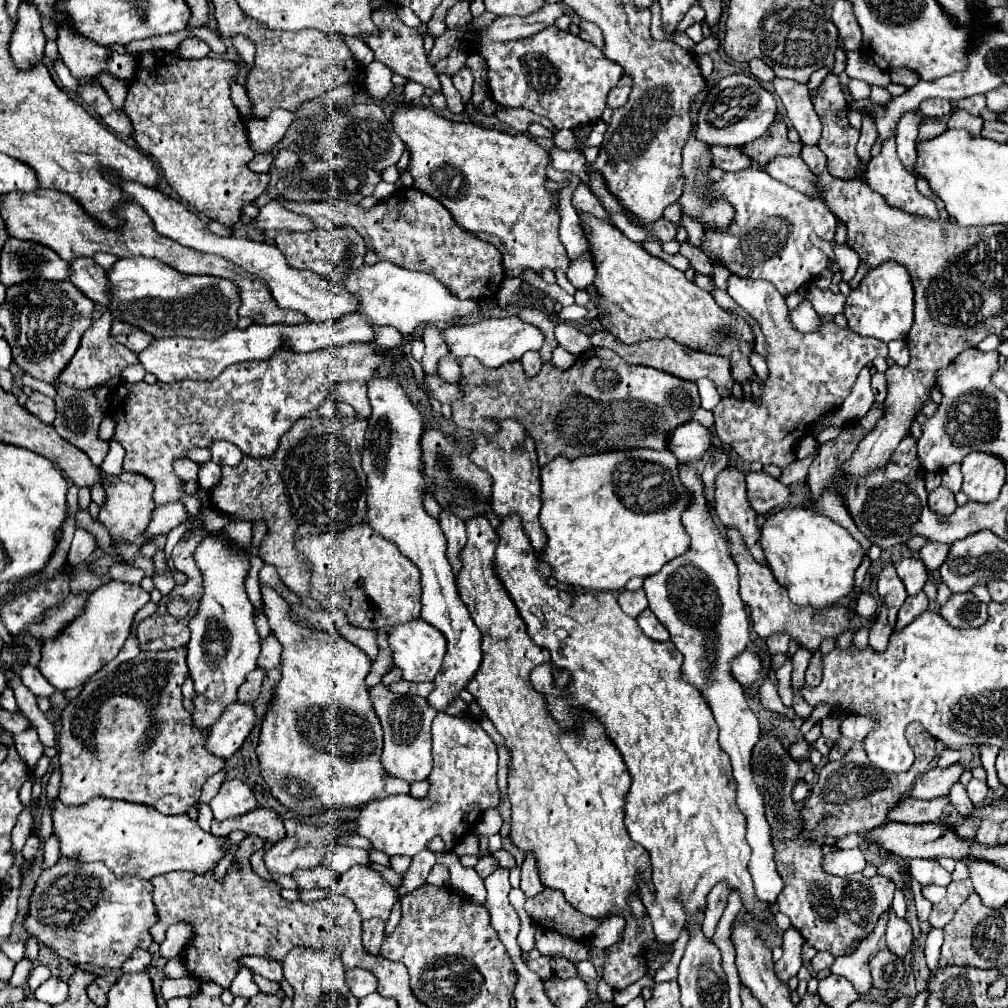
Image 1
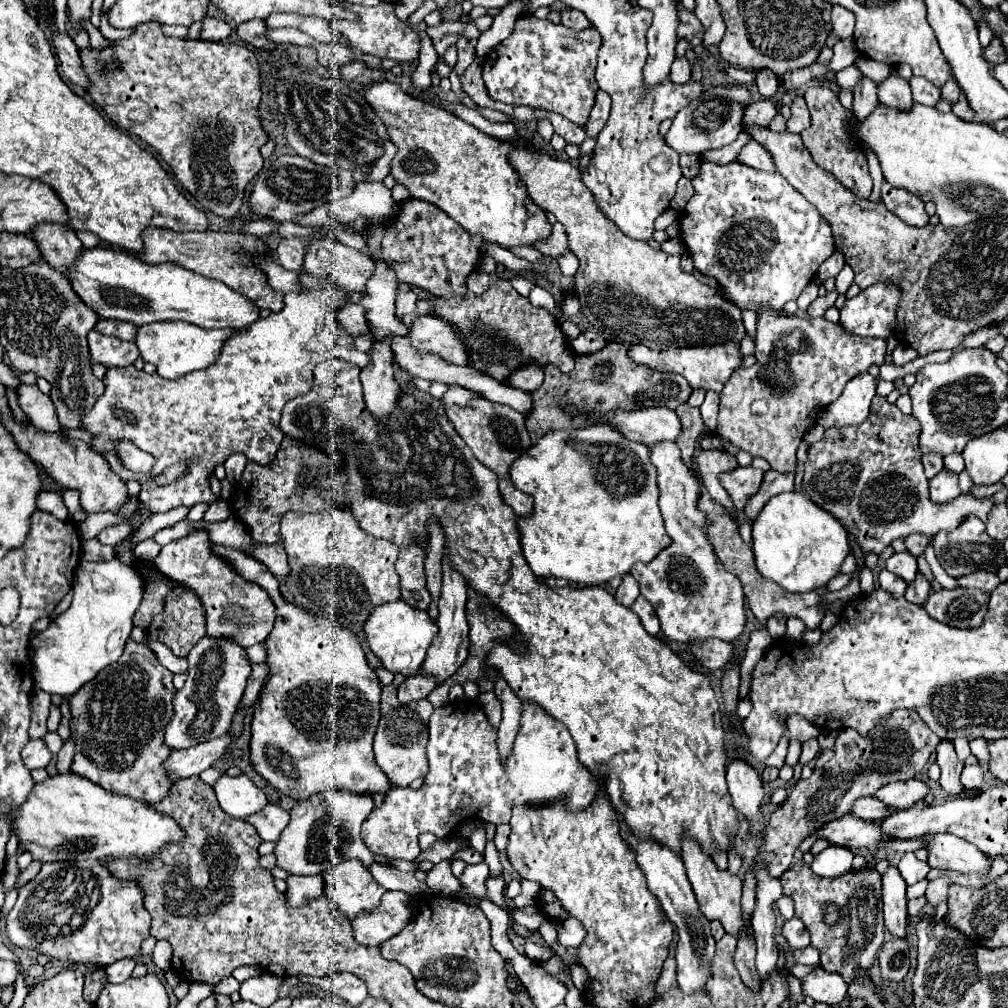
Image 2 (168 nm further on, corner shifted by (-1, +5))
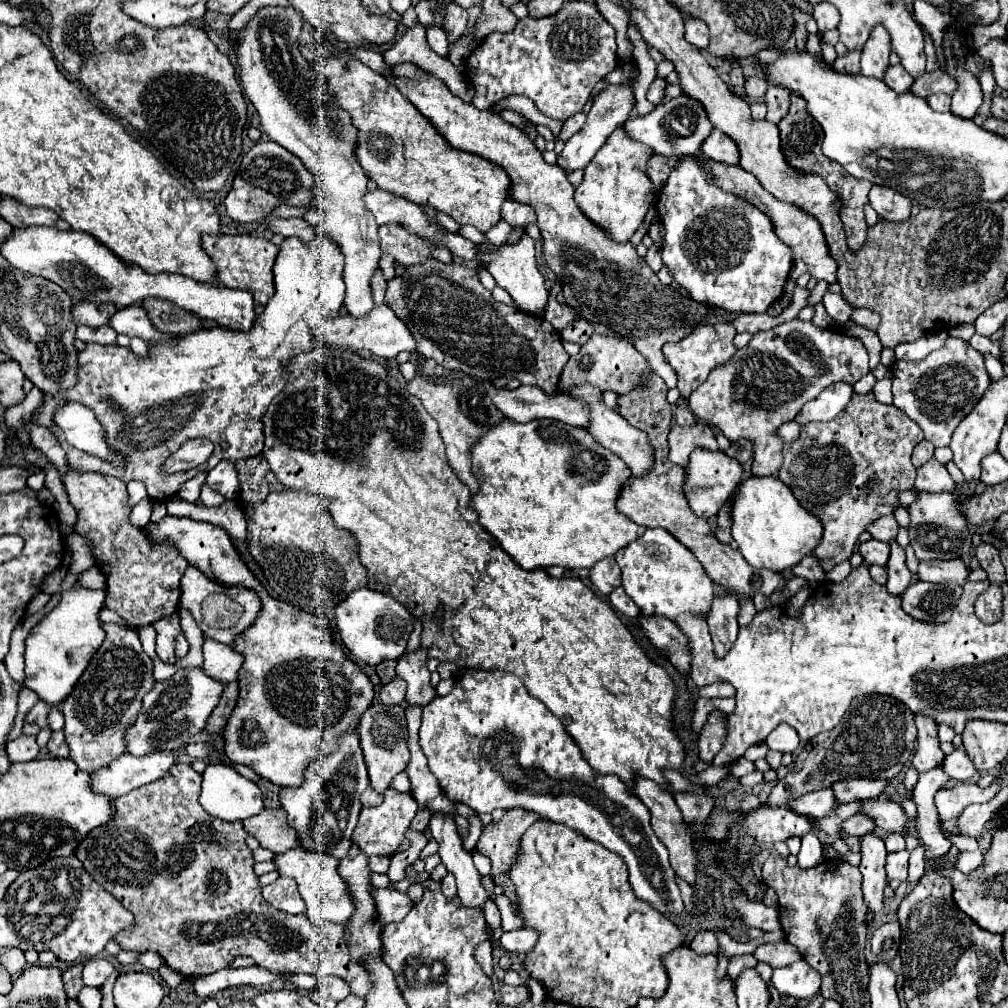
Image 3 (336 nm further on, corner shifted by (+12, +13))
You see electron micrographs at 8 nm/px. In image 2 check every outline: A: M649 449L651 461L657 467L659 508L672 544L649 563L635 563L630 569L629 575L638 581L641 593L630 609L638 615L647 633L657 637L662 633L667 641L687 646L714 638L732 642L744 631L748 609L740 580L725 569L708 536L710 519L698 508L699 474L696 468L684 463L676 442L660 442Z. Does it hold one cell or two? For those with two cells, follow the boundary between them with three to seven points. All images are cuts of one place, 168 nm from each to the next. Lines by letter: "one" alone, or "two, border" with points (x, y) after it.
A: two, border (640, 596), (643, 596), (650, 604), (662, 632)

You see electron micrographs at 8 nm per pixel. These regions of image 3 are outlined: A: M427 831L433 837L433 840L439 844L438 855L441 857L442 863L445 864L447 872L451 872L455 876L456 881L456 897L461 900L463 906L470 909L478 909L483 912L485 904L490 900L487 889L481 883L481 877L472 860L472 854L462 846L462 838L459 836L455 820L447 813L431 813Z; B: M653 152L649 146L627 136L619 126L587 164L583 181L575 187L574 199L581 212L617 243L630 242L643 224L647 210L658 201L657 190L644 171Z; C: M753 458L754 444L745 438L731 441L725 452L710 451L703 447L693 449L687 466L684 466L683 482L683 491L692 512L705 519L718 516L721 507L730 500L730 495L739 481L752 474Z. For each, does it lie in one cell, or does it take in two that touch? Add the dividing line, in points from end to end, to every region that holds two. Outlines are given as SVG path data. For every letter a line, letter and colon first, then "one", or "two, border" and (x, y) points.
A: one
B: one
C: two, border (723, 452), (731, 456), (740, 465), (744, 476)

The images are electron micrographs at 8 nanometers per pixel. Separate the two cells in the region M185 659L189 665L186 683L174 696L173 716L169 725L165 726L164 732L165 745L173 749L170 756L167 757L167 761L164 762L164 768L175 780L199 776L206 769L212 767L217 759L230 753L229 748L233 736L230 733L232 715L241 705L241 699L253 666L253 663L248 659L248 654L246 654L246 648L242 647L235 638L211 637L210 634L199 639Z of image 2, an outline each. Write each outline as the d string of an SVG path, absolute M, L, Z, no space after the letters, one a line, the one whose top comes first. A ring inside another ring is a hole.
M210 634L199 639L185 659L187 659L189 665L186 683L174 696L173 716L169 725L165 726L164 732L165 745L173 750L191 748L199 743L205 743L216 739L216 737L224 736L225 733L231 731L232 715L241 705L241 699L253 666L253 663L248 659L248 654L246 654L246 648L242 647L235 638L226 636L211 637Z
M229 732L225 733L224 736L199 743L191 748L172 750L167 761L164 762L164 768L175 780L199 776L206 769L212 767L217 759L230 753L232 736L233 734Z

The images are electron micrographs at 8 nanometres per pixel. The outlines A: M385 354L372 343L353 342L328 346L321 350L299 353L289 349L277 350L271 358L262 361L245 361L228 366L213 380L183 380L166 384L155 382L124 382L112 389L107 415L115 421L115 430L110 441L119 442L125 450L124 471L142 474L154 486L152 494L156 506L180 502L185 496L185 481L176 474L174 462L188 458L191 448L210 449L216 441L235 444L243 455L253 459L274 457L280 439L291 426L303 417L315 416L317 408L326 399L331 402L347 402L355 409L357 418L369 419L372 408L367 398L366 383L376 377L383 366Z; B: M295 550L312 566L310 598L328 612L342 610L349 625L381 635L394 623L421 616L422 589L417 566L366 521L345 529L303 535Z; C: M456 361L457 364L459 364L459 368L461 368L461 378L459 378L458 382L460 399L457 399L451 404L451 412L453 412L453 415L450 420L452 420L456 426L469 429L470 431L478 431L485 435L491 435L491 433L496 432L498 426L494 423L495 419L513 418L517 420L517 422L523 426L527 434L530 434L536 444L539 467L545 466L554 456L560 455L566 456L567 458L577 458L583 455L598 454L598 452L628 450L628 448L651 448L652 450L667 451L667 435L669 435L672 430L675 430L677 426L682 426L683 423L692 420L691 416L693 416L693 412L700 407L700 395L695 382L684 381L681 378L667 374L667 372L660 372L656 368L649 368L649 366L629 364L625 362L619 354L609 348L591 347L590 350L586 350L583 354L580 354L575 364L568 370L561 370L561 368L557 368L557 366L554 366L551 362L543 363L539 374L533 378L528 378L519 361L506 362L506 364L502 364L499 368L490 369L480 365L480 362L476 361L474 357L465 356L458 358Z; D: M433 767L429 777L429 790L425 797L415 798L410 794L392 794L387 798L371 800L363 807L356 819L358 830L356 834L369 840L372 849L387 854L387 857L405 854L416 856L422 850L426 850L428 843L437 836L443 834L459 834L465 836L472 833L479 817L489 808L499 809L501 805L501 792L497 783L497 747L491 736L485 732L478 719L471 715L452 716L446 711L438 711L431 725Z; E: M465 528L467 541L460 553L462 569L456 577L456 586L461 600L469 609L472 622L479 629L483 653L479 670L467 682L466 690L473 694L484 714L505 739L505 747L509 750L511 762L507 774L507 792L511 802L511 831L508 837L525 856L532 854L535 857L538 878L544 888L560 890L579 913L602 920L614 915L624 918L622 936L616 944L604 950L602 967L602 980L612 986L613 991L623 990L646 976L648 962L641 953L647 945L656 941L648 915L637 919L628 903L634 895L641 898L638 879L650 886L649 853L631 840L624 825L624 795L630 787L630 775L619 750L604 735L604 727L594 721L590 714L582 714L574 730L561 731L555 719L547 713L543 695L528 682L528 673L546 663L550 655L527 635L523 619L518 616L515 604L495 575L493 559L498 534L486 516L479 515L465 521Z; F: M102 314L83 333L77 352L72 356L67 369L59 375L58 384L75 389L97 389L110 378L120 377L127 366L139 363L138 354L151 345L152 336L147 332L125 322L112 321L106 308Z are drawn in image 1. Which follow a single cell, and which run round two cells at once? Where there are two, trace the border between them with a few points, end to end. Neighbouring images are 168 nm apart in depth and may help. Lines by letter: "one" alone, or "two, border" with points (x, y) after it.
A: two, border (365, 383), (361, 379), (335, 381), (328, 390), (327, 398)
B: one
C: one
D: one
E: one
F: two, border (112, 321), (109, 329), (110, 335), (118, 343), (125, 345), (137, 355)

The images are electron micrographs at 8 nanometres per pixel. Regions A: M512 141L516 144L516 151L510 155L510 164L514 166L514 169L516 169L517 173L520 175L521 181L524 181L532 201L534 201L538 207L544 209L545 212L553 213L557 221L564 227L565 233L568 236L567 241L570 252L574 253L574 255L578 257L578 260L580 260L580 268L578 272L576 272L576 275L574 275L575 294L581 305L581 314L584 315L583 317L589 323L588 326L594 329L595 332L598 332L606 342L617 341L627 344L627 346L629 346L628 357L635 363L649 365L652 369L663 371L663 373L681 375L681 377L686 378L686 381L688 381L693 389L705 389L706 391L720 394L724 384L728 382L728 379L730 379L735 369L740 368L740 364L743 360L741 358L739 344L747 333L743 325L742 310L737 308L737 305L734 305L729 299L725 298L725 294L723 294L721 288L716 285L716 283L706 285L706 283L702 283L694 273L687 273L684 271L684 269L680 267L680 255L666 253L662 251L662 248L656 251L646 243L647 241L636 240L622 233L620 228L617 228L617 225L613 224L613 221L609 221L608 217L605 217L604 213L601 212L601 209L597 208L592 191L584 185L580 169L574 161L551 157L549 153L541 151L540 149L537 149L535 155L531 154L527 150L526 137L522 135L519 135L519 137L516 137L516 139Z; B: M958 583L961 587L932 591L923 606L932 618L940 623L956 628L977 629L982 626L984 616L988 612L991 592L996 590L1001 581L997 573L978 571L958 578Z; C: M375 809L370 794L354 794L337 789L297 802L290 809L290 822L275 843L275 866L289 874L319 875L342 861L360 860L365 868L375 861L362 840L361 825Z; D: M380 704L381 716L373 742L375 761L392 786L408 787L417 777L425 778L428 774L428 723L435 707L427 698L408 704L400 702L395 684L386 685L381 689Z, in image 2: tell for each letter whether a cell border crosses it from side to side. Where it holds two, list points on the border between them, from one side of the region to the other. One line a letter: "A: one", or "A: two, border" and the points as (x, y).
A: two, border (738, 344), (727, 341), (717, 344), (665, 348), (649, 348), (641, 343), (629, 346)
B: two, border (961, 586), (977, 587), (990, 593)
C: one
D: one

